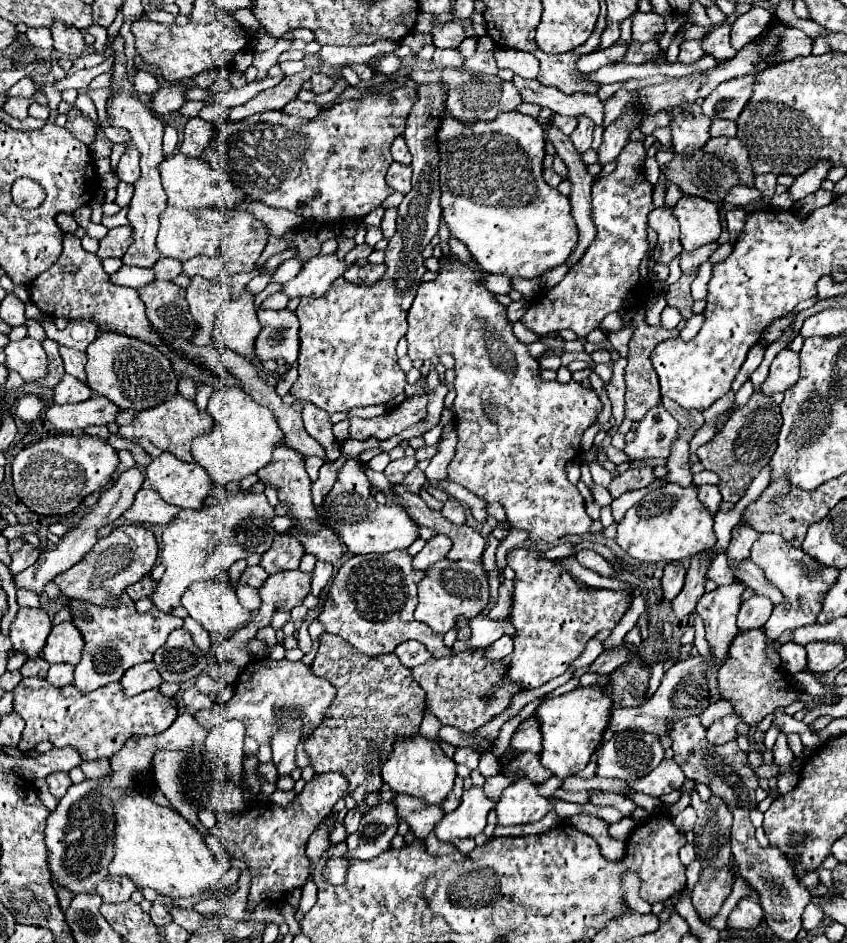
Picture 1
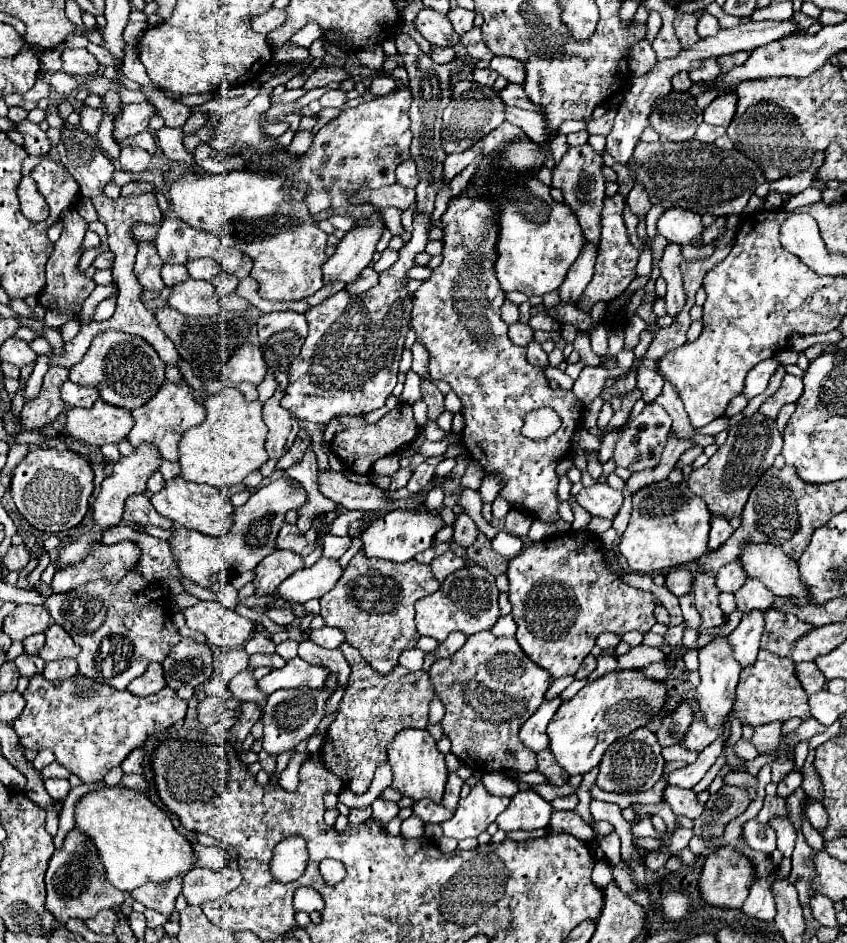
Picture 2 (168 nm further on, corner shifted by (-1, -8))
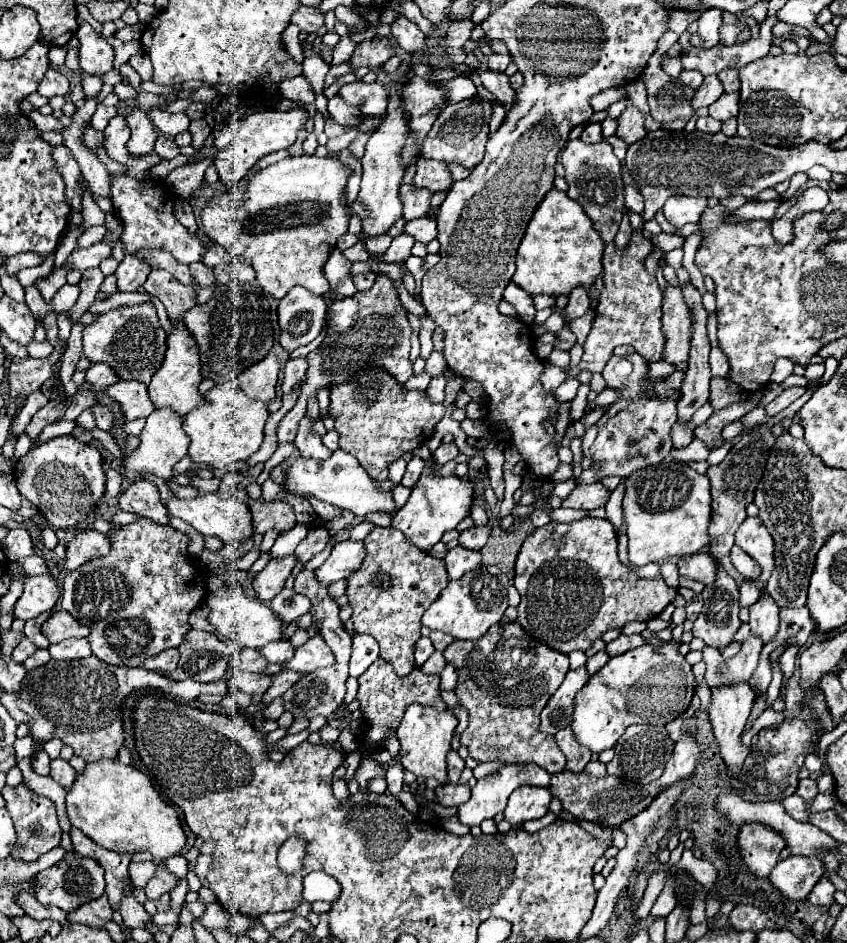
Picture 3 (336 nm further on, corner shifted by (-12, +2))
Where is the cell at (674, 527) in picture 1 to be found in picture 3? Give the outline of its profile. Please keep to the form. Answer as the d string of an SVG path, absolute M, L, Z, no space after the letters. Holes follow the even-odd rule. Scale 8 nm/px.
M662 461L624 479L624 519L628 537L628 561L636 567L668 557L684 557L702 551L710 543L710 481L682 461Z

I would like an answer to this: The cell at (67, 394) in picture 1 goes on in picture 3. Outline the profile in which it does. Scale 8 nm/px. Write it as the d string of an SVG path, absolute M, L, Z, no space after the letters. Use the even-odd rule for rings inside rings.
M96 363L86 371L86 381L92 383L92 387L96 391L104 391L110 385L114 385L116 381L120 381L120 377L116 377L116 371L104 363Z

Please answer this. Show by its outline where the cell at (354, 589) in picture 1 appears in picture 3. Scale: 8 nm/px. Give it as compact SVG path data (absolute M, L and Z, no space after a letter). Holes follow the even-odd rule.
M374 527L374 531L364 539L364 547L366 547L368 555L366 555L362 567L348 577L348 589L346 589L350 607L352 607L354 629L356 629L356 633L374 637L380 645L380 659L388 661L394 667L398 677L406 677L410 673L410 669L416 667L414 645L420 639L422 613L432 605L432 601L436 597L440 597L440 591L448 585L450 579L448 579L442 559L434 559L428 553L416 549L416 545L410 545L410 541L392 527L388 527L388 529Z

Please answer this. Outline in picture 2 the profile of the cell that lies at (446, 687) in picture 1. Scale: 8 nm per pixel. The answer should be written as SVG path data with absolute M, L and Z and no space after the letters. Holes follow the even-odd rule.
M481 631L477 635L471 635L467 643L451 657L437 659L429 669L431 683L435 687L435 695L445 705L445 717L441 721L443 733L451 741L451 753L459 757L467 767L479 771L479 773L491 773L491 771L535 771L535 753L527 749L517 733L519 727L535 713L535 709L543 703L543 695L549 689L549 673L535 665L527 655L521 651L519 643L511 637L495 637L491 631Z

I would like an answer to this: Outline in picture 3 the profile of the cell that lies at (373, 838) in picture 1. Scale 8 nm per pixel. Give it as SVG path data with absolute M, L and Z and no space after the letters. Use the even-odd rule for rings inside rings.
M392 759L386 771L386 781L388 781L388 791L396 797L402 791L402 783L404 783L404 767Z

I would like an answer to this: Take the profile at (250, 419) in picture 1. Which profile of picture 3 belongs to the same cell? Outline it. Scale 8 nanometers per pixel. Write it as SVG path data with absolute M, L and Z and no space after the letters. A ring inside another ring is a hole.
M238 379L218 383L204 395L204 405L198 405L198 409L192 409L192 413L184 415L184 431L190 437L188 455L194 463L208 465L214 469L222 469L236 461L244 461L260 449L266 419L266 403L246 397L246 393L240 389Z

